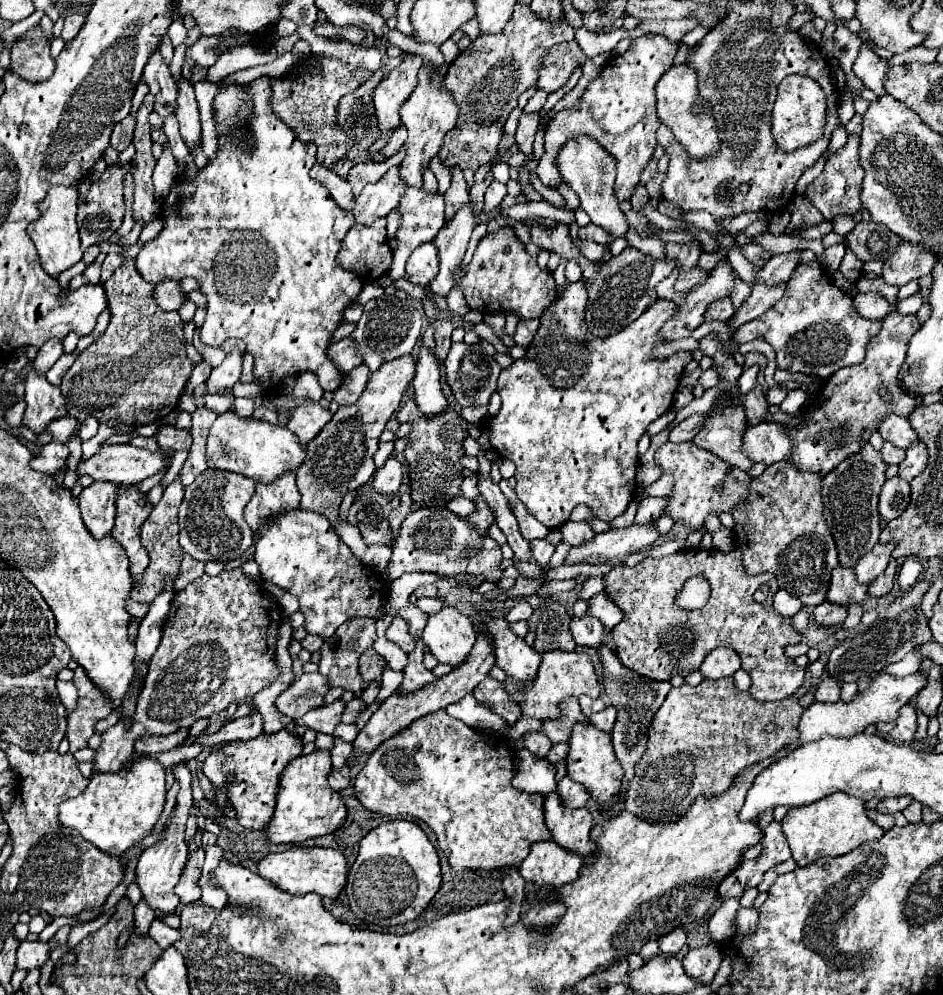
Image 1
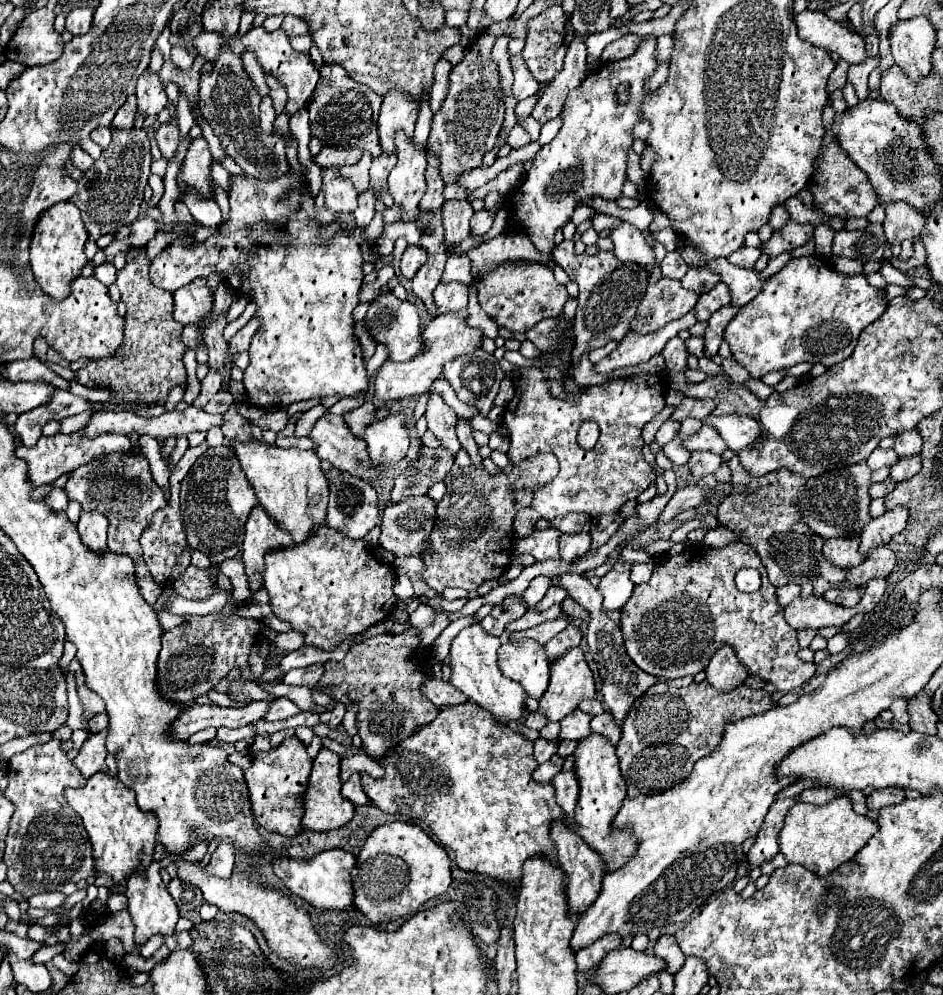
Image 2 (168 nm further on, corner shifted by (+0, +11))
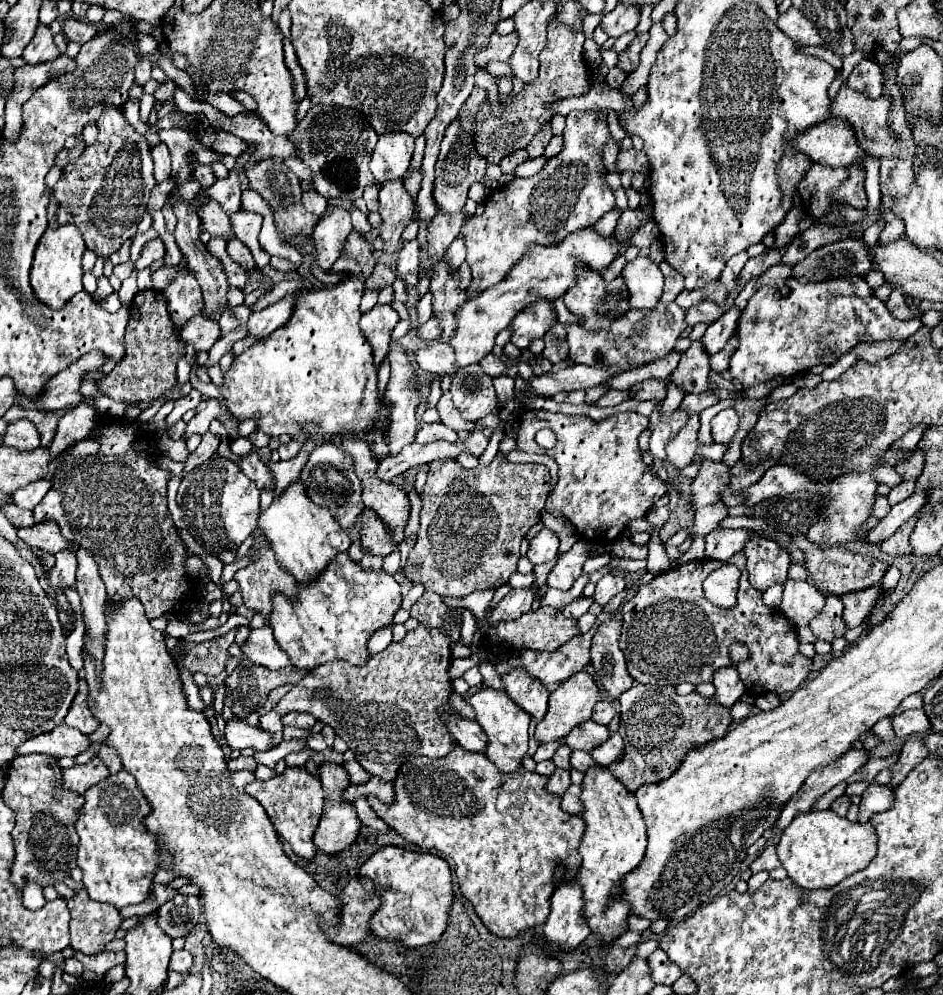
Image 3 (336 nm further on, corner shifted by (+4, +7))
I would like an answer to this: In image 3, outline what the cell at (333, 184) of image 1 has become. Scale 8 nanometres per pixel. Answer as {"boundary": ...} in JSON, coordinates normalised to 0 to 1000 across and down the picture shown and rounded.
{"boundary":[[[366,208],[345,210],[345,214],[338,218],[330,240],[336,250],[336,266],[343,272],[349,272],[355,260],[364,254],[364,246],[372,230],[372,214]]]}

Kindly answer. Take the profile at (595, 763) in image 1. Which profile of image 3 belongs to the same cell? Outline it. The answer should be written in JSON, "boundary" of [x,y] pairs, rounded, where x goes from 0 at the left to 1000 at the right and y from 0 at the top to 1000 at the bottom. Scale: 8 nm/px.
{"boundary":[[[629,769],[620,775],[616,807],[620,839],[614,849],[618,867],[612,877],[612,885],[616,887],[620,897],[620,922],[629,938],[637,940],[642,946],[650,946],[665,930],[667,912],[661,906],[650,906],[648,897],[656,889],[654,885],[659,885],[667,875],[671,875],[684,859],[684,825],[676,811],[673,799],[667,797],[663,789],[656,787],[656,783],[639,769]]]}

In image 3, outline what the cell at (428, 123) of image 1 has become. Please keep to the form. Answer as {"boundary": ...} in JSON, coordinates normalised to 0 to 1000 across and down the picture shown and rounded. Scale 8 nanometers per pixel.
{"boundary":[[[410,180],[402,192],[402,204],[402,214],[406,218],[404,240],[408,254],[417,254],[427,230],[438,222],[438,198],[432,194],[427,180]]]}

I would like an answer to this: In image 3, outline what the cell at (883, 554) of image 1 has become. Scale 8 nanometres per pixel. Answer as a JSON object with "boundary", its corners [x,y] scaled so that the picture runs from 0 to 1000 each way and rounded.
{"boundary":[[[968,495],[960,504],[947,508],[945,514],[919,536],[919,544],[926,548],[932,548],[941,540],[945,540],[964,520],[968,520],[981,508],[981,504],[983,504],[981,495]]]}

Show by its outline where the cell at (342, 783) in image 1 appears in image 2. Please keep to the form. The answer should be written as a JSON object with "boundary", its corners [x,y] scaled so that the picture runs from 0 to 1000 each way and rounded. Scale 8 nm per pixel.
{"boundary":[[[376,777],[370,785],[366,785],[366,787],[364,787],[362,797],[364,797],[364,801],[366,801],[366,803],[374,805],[376,809],[393,809],[391,801],[389,801],[389,799],[387,799],[387,795],[383,793],[383,781],[381,781],[379,777]]]}

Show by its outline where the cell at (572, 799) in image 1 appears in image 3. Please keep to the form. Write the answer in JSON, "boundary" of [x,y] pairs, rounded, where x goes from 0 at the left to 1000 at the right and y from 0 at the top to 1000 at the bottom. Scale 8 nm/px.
{"boundary":[[[603,789],[603,793],[595,801],[595,813],[601,815],[601,817],[606,817],[606,819],[614,819],[616,813],[618,813],[614,809],[614,797],[616,797],[616,791],[614,789]]]}

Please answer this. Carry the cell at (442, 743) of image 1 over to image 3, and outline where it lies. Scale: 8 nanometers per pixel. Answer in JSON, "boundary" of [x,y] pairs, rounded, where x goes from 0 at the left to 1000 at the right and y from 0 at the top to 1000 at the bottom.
{"boundary":[[[480,747],[474,761],[438,761],[427,767],[417,783],[419,803],[415,809],[408,809],[393,799],[389,805],[393,813],[432,845],[451,853],[463,853],[468,859],[480,863],[487,893],[502,908],[504,918],[514,932],[527,942],[546,942],[557,934],[578,928],[582,920],[582,904],[589,895],[586,873],[597,867],[601,871],[601,881],[608,883],[612,879],[612,871],[616,869],[612,851],[620,833],[618,823],[614,819],[597,817],[593,811],[595,801],[580,797],[578,787],[578,781],[559,777],[555,769],[544,777],[531,777],[512,757],[499,757],[487,747]]]}

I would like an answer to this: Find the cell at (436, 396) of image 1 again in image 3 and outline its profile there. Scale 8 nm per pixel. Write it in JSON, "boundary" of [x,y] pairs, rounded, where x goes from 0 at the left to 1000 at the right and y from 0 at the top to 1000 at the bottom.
{"boundary":[[[529,455],[519,467],[503,471],[489,469],[489,465],[478,459],[461,461],[455,465],[453,477],[446,499],[446,532],[440,550],[434,554],[429,580],[438,586],[446,586],[453,594],[476,600],[493,600],[506,592],[527,592],[538,586],[540,578],[548,574],[552,542],[574,524],[576,504],[580,502],[584,487],[582,471],[569,465],[540,465]]]}

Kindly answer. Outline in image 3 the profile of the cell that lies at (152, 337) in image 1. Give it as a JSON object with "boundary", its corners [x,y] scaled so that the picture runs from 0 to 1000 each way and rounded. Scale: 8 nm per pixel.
{"boundary":[[[156,290],[156,292],[147,292],[141,303],[139,303],[139,319],[137,319],[137,327],[133,333],[133,359],[122,367],[122,371],[111,377],[109,381],[103,381],[103,389],[107,391],[109,397],[122,401],[122,403],[130,403],[130,405],[147,405],[147,403],[162,403],[164,399],[173,397],[175,393],[179,393],[181,389],[186,389],[188,385],[188,365],[196,355],[198,345],[192,343],[192,339],[186,335],[186,329],[181,325],[181,317],[177,315],[177,305],[171,292],[164,290]]]}

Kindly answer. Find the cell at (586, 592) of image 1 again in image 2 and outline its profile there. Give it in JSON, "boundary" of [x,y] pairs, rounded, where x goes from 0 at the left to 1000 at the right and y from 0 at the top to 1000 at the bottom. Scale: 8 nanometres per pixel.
{"boundary":[[[662,551],[657,556],[657,562],[669,567],[682,566],[688,562],[688,557],[682,553],[671,553],[670,551]]]}

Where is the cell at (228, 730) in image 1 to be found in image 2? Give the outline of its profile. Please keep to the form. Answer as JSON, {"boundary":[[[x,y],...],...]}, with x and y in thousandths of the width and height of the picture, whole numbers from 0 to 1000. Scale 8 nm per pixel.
{"boundary":[[[292,703],[287,707],[285,717],[283,717],[281,723],[285,723],[285,725],[298,725],[298,723],[306,723],[306,721],[315,719],[317,715],[319,713],[311,705],[306,705],[306,703]]]}

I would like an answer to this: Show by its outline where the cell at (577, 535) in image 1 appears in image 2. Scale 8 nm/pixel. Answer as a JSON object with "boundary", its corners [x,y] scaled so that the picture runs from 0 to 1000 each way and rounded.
{"boundary":[[[608,536],[595,538],[593,544],[593,558],[597,564],[608,566],[610,562],[618,560],[627,552],[627,538],[625,536]]]}

